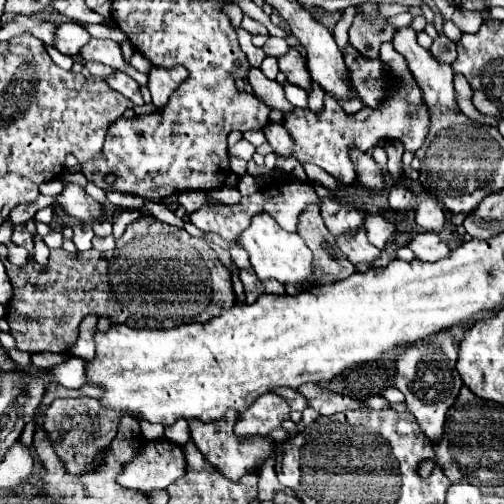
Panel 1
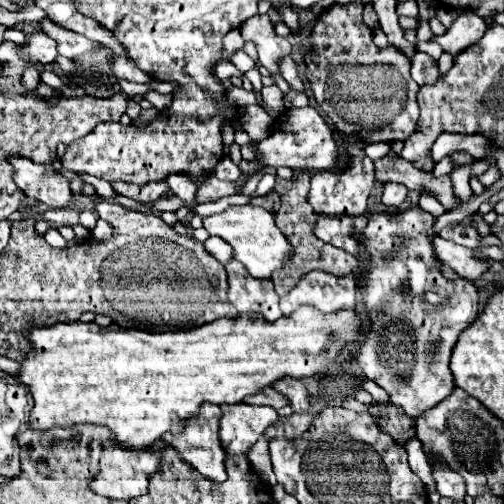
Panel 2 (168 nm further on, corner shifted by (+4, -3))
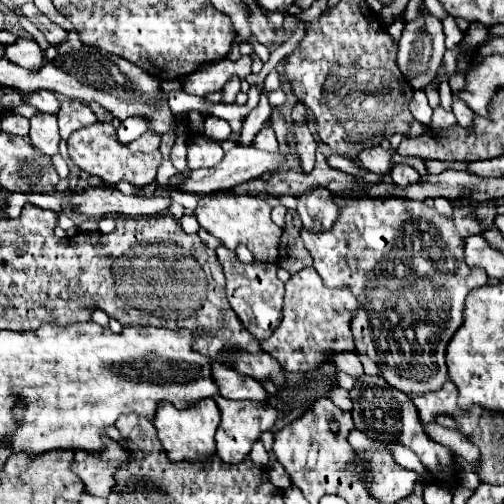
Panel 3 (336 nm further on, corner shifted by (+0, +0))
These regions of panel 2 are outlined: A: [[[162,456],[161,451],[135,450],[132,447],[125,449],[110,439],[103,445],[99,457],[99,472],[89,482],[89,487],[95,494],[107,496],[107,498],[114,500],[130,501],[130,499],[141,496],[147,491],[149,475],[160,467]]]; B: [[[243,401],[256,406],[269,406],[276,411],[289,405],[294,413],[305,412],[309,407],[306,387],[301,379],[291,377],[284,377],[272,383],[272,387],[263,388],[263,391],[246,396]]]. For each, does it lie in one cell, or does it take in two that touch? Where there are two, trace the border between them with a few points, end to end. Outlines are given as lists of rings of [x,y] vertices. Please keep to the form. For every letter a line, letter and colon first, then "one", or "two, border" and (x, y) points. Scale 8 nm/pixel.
A: one
B: two, border (270, 387), (273, 387), (281, 394), (289, 404)

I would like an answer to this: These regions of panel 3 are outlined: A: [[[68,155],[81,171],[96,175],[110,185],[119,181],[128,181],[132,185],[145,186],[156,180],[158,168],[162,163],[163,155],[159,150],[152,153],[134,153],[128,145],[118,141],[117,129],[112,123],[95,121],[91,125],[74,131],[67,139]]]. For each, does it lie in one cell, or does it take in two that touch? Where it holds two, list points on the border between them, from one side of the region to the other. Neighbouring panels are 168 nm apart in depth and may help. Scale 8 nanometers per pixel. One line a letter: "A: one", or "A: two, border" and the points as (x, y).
A: one

